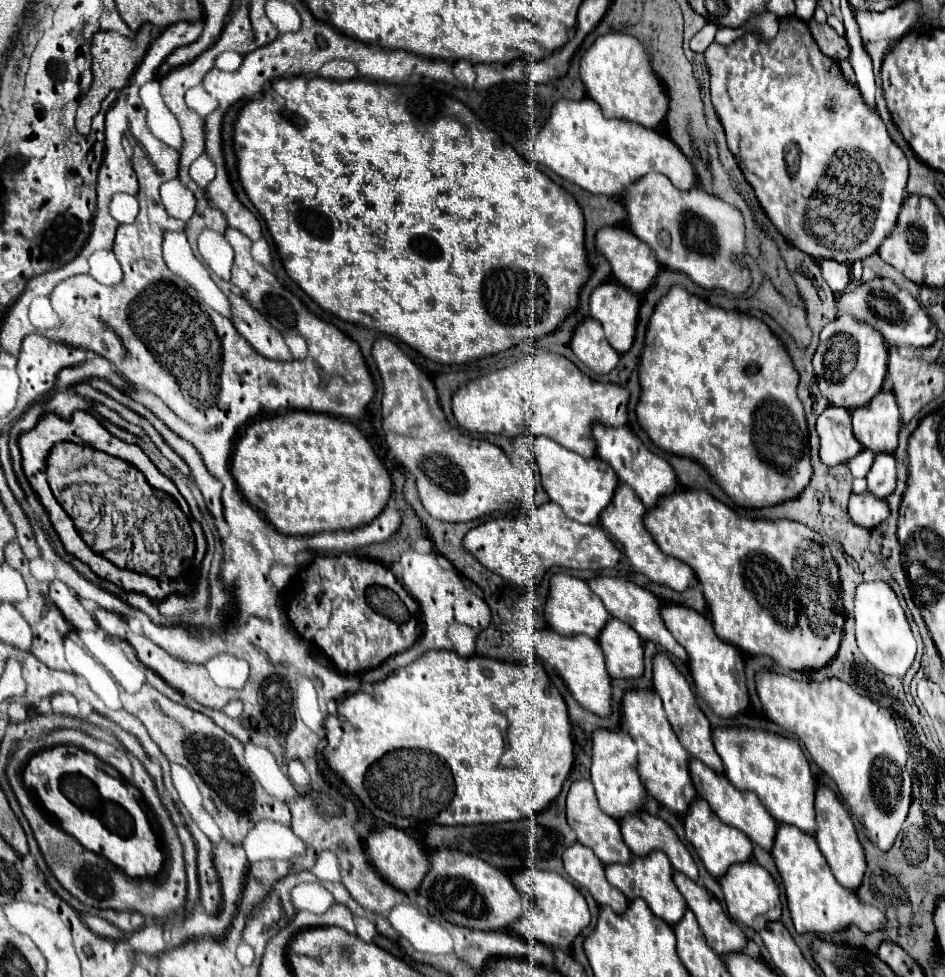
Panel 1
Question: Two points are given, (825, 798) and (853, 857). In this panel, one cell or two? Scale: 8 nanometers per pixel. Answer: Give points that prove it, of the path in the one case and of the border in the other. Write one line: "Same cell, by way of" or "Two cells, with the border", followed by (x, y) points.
Same cell, by way of (845, 842)

